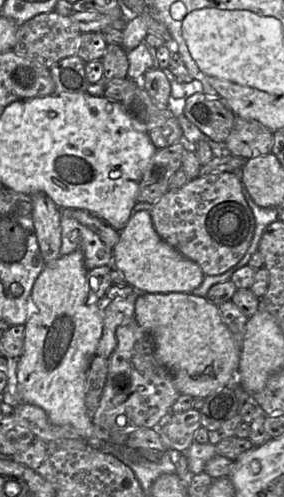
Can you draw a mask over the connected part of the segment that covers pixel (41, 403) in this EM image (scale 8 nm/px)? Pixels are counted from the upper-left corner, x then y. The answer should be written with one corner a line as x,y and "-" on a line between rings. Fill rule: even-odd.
81,250
61,255
55,261
45,264
31,292
31,313
25,324
24,349
17,363
17,394
21,403
41,407
53,424
72,426
81,439
93,437
92,415
85,405
84,389
87,370
91,360
96,356
102,335
104,308
103,299
87,305
87,272

